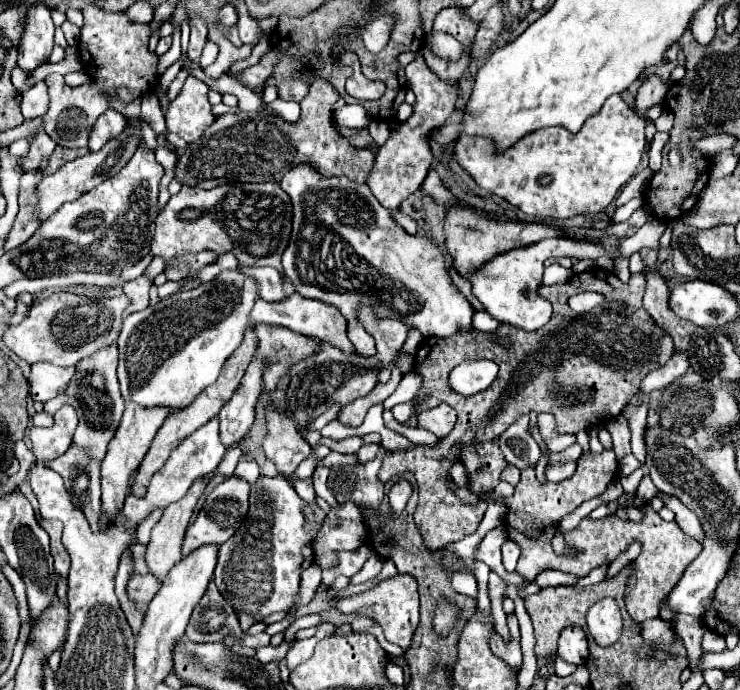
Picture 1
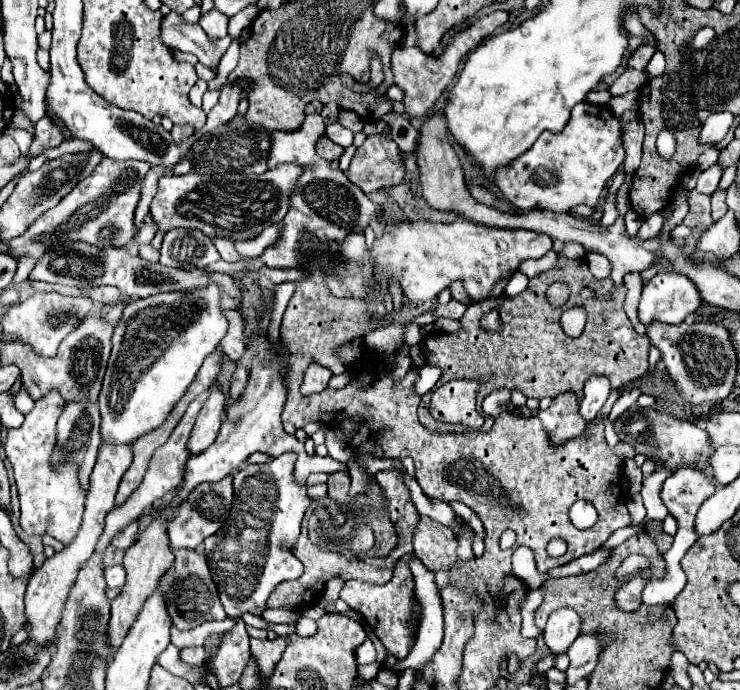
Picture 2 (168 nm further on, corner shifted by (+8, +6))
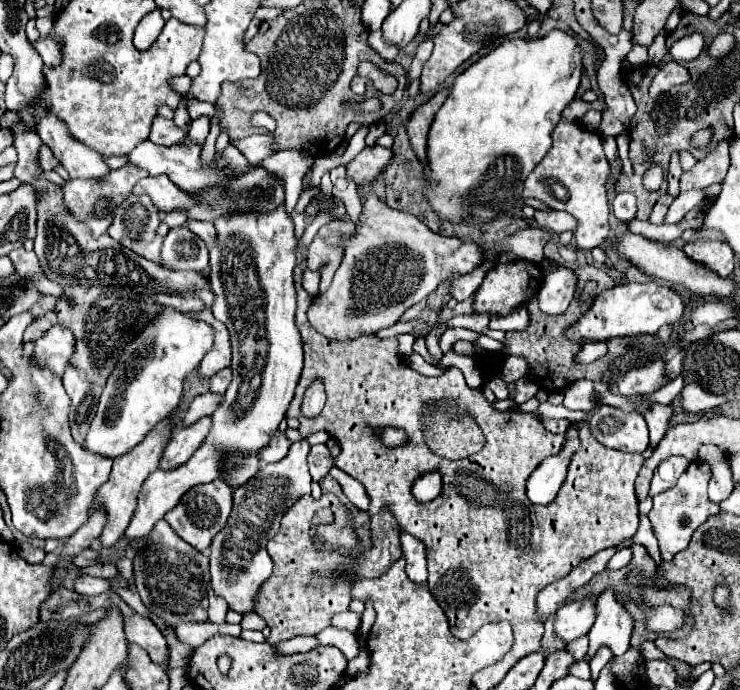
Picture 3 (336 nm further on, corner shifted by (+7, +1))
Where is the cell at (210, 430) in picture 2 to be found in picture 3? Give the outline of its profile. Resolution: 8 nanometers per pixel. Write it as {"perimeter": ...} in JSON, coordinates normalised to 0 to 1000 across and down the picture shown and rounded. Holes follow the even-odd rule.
{"perimeter":[[[285,603],[272,606],[261,617],[250,623],[234,623],[231,641],[226,643],[220,664],[218,664],[218,678],[239,678],[242,672],[250,672],[261,661],[261,655],[277,641],[280,629],[285,623]]]}

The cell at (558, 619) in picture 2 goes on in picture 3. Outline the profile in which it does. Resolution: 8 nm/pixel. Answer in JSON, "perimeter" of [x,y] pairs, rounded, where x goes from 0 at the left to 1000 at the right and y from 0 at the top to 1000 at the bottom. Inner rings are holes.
{"perimeter":[[[780,870],[772,875],[761,875],[750,890],[750,922],[764,930],[774,930],[796,916],[804,899],[804,875],[801,870]]]}

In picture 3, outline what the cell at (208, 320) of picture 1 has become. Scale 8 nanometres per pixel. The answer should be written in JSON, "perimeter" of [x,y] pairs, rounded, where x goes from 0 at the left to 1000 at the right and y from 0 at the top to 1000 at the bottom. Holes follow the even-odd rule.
{"perimeter":[[[218,443],[215,455],[172,499],[164,519],[158,522],[158,530],[150,539],[134,577],[131,603],[123,612],[120,629],[115,632],[115,649],[145,664],[158,664],[182,649],[209,620],[215,609],[228,603],[242,588],[250,548],[269,530],[274,516],[288,504],[288,490],[288,475],[280,467],[261,464],[255,455],[245,449]]]}

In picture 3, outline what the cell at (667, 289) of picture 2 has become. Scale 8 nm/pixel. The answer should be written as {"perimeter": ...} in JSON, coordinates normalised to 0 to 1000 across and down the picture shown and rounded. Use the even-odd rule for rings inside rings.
{"perimeter":[[[882,406],[872,412],[853,409],[847,414],[831,414],[804,429],[799,449],[782,467],[777,467],[764,487],[780,496],[782,493],[796,496],[796,493],[823,493],[831,487],[888,484],[888,478],[899,470],[918,470],[923,452],[926,452],[926,441],[909,417],[893,414],[891,409]]]}

